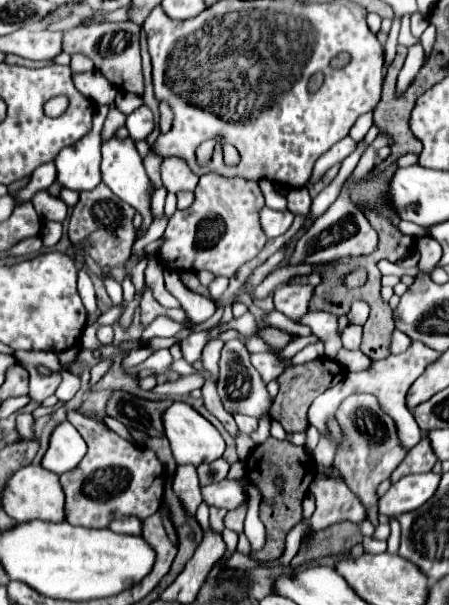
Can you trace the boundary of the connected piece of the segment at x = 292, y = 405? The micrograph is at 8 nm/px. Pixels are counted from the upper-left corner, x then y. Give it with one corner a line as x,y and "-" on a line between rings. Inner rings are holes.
315,359
302,365
293,365
284,370
283,374
276,379
280,385
280,391
270,407
270,417
280,421
284,431
304,431
308,427
306,411
314,397
318,397
326,387
332,385
332,380
339,381
343,378
343,371
333,359

